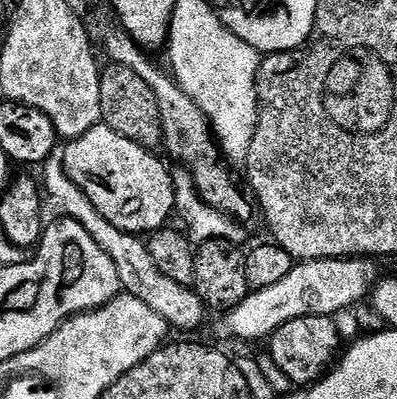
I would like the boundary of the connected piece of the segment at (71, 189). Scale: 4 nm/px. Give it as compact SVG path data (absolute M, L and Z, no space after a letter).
M64 174L50 176L44 180L44 192L47 197L50 196L63 208L65 215L71 220L75 220L88 230L91 238L101 246L106 253L112 258L116 266L118 281L121 289L127 293L137 296L140 300L148 304L156 314L162 316L171 329L176 328L198 328L202 324L202 312L204 305L198 293L193 287L183 286L172 282L162 273L152 262L150 252L146 249L146 240L139 238L137 235L122 232L119 228L112 226L105 220L101 214L94 209L89 198Z

